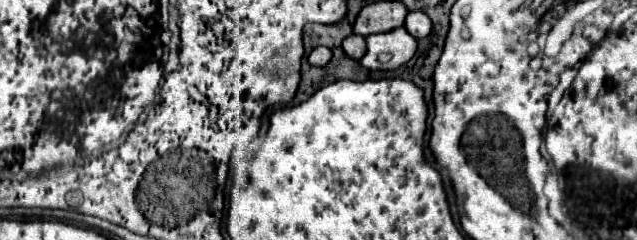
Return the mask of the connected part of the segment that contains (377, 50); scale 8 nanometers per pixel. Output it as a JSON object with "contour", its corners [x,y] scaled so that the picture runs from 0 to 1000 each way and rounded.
{"contour":[[[620,117],[608,142],[576,158],[576,217],[564,250],[576,292],[623,292],[655,217],[655,167],[636,125]]]}

